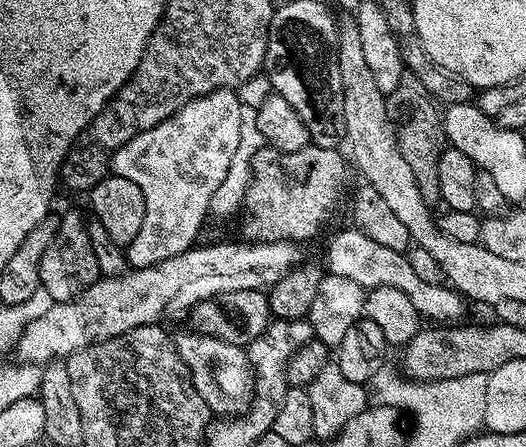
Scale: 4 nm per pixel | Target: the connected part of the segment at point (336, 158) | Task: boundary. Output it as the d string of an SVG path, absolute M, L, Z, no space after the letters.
M267 146L258 150L253 156L252 181L249 182L248 193L243 202L243 211L252 215L252 219L244 224L243 237L255 243L290 241L304 244L306 240L314 239L344 192L344 160L338 153L336 148L315 146L293 152L279 152L278 149Z

